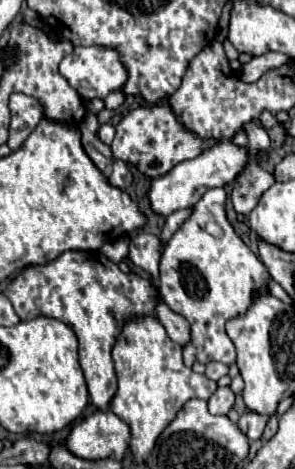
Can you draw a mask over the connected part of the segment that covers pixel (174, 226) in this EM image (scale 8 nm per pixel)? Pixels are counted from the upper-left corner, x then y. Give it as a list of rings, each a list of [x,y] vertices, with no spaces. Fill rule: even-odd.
[[[181,209],[181,211],[177,211],[177,213],[171,213],[171,215],[165,219],[165,225],[163,225],[161,233],[159,233],[161,245],[165,245],[165,243],[169,241],[169,237],[181,227],[181,223],[185,221],[185,217],[189,217],[189,213],[191,213],[191,209]]]

